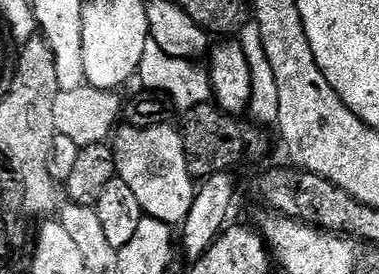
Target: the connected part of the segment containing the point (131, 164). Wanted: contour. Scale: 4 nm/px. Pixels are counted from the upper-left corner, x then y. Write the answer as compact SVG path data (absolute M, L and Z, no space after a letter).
M124 124L115 131L112 150L116 153L116 173L134 192L138 204L143 208L147 217L166 223L167 226L176 228L187 220L187 214L191 205L195 202L197 187L188 165L186 164L186 152L184 151L184 135L171 124L163 124L144 128L132 127Z

